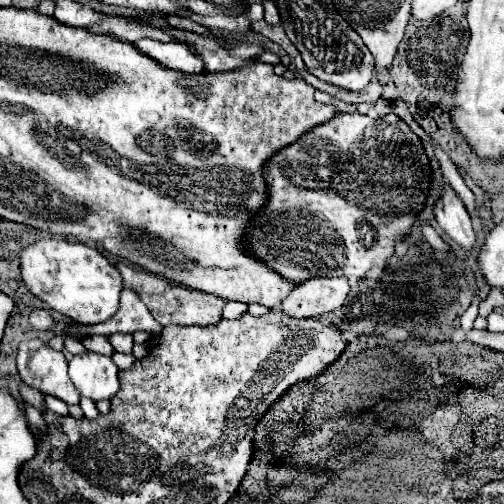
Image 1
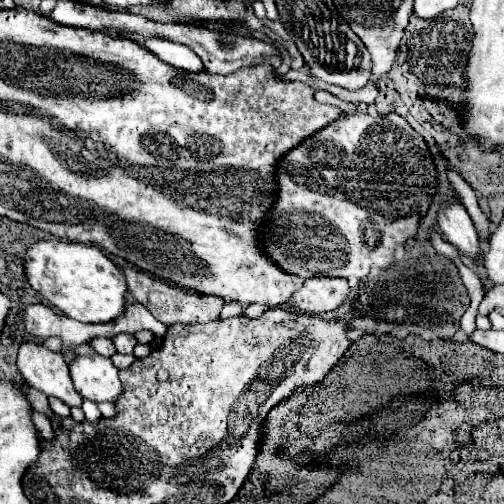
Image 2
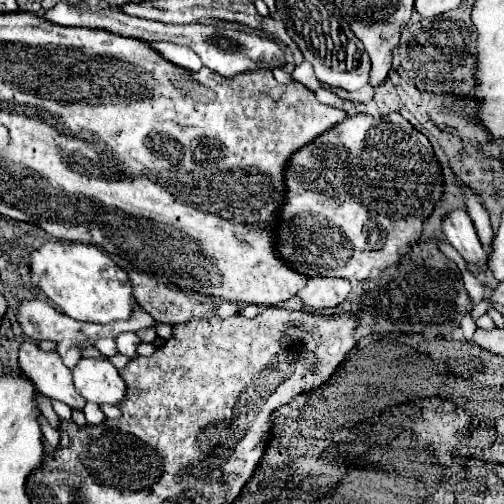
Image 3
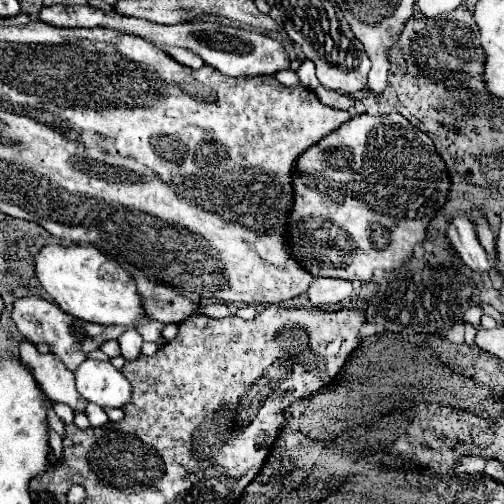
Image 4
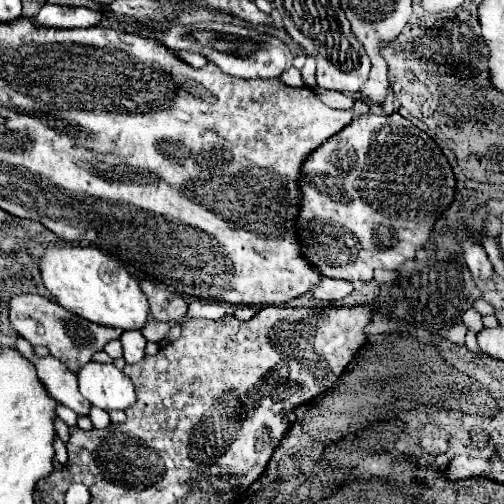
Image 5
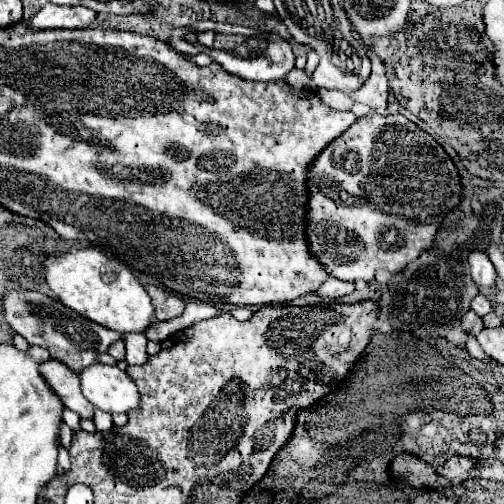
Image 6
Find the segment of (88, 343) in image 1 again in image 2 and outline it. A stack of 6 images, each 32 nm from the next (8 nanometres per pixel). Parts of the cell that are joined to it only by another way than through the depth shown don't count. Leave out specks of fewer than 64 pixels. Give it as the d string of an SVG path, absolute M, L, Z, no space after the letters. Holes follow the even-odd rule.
M96 338L96 340L90 342L90 346L92 346L98 354L102 354L102 356L114 356L114 354L116 354L116 348L114 348L114 344L112 344L110 338Z

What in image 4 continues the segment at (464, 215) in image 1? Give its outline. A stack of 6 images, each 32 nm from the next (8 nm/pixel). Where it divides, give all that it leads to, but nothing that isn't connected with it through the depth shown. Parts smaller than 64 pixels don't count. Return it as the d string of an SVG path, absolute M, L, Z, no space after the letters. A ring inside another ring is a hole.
M454 214L454 218L448 222L446 236L460 254L460 258L478 274L488 274L492 270L492 264L488 260L486 250L480 246L476 238L474 224L464 214Z

